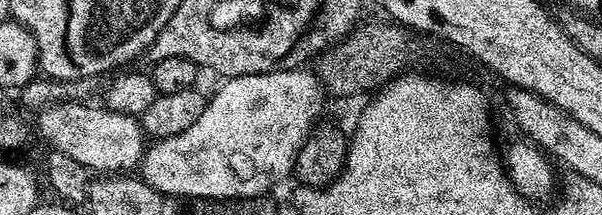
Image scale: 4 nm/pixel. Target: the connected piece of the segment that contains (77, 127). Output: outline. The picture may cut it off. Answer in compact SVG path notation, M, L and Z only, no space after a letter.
M65 101L39 109L36 128L49 149L62 151L96 174L124 174L135 169L144 157L146 137L135 116L112 112L106 107L91 108L88 102Z

